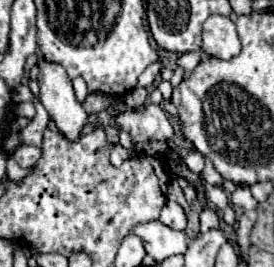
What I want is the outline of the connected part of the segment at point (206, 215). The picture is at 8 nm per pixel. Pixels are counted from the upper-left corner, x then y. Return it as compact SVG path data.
M204 208L200 212L200 224L202 224L200 230L208 232L208 230L214 230L214 228L220 226L220 218L218 218L218 214L212 208Z

